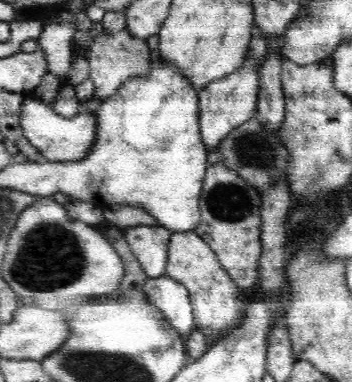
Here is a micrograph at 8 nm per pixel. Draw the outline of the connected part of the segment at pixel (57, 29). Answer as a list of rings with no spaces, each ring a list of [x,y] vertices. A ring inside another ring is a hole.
[[[51,23],[43,25],[38,43],[45,51],[47,59],[47,73],[63,76],[73,62],[73,36],[77,34],[75,23]]]

